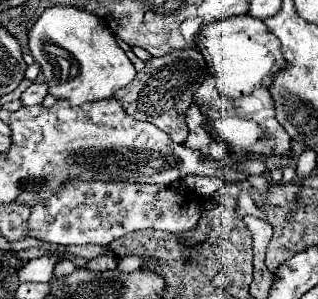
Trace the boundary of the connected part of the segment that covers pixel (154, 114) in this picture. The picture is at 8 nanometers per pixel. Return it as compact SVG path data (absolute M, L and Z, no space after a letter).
M183 48L173 50L161 58L151 58L145 62L145 68L137 72L131 84L127 88L117 90L117 98L121 100L125 112L133 116L135 120L145 120L161 128L171 136L173 142L183 144L187 140L187 122L185 112L193 104L193 94L197 86L201 86L201 76L205 76L209 70L205 68L203 56L195 48Z

